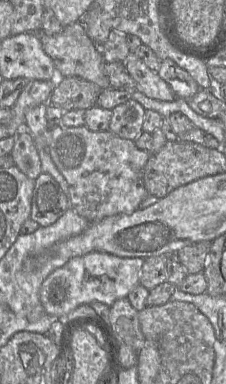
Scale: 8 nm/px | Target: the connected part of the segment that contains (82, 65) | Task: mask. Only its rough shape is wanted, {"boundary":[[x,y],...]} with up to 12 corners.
{"boundary":[[81,22],[39,33],[58,77],[110,88],[101,49]]}

